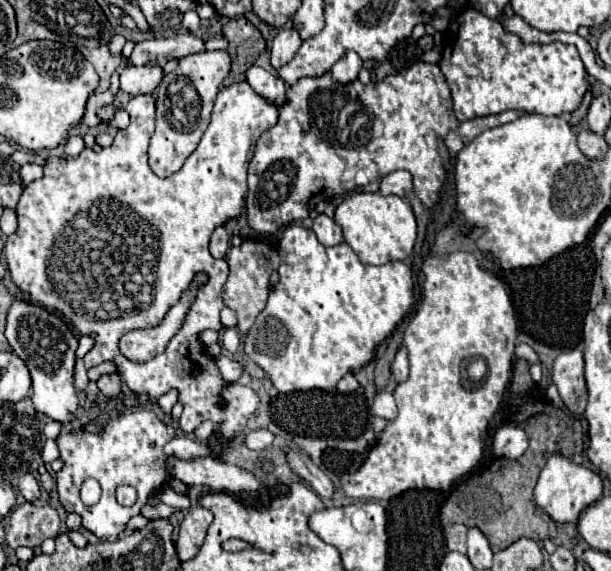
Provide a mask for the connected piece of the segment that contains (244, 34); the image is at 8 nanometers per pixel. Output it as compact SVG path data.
M234 17L222 27L224 37L230 41L228 53L232 57L232 71L224 85L232 85L246 79L246 69L266 49L262 33L244 17Z

